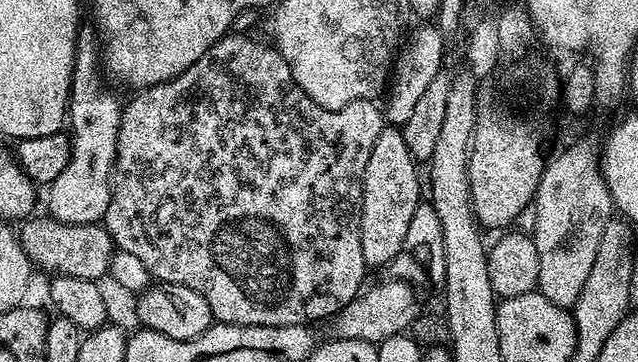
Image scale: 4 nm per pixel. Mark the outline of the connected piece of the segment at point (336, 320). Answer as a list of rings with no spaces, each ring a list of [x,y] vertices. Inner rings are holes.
[[[400,279],[388,280],[381,281],[378,285],[370,284],[364,291],[358,293],[354,301],[347,303],[340,311],[333,314],[331,324],[333,324],[334,338],[380,343],[392,337],[402,336],[410,328],[413,321],[423,313],[423,308],[413,294],[416,293],[414,286]]]

